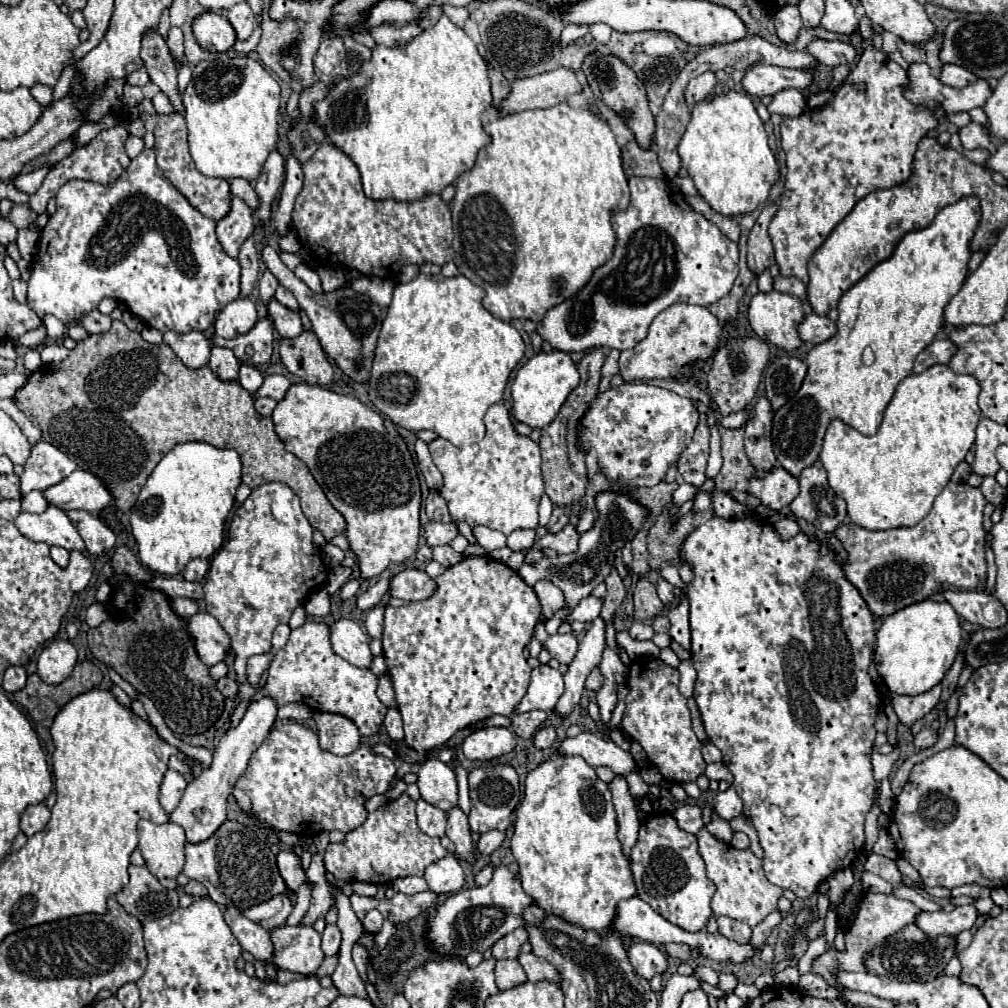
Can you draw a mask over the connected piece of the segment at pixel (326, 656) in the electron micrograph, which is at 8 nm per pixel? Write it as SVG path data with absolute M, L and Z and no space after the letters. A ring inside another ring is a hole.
M305 622L301 628L295 628L291 632L287 646L283 646L281 652L275 654L265 686L251 700L269 694L277 700L279 706L287 702L307 702L315 710L337 712L351 718L363 736L371 736L379 730L387 712L387 706L383 706L375 694L377 682L379 678L369 668L351 666L331 650L327 624Z

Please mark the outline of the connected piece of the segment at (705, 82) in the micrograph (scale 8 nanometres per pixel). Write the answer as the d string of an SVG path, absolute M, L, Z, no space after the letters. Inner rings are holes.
M705 72L697 78L693 78L689 84L687 84L687 90L685 90L685 102L687 106L707 98L715 88L715 74L713 72Z

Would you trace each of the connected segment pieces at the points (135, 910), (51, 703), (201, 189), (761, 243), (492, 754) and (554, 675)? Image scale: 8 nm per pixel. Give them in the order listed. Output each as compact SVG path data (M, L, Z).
M129 866L129 884L117 894L117 902L127 914L135 916L141 924L167 916L179 908L179 896L175 890L167 890L147 870L147 866Z
M75 672L67 680L63 680L57 686L45 684L37 674L31 674L27 678L27 686L15 694L15 702L21 704L21 708L31 716L35 724L35 732L47 752L53 752L53 738L49 734L49 728L53 724L55 714L75 696L91 690L91 686L83 688L81 682L75 682Z
M167 114L167 116L157 116L157 126L153 130L155 134L155 156L157 156L157 166L163 170L163 174L171 180L171 184L191 202L191 206L195 206L201 214L219 220L229 212L229 202L231 202L231 194L229 194L229 184L227 180L221 178L209 178L203 176L195 164L193 158L189 154L187 148L187 128L185 128L185 118L181 114Z
M767 204L761 210L755 226L749 232L749 240L747 240L747 264L749 264L751 272L755 272L755 274L761 274L765 268L769 268L771 264L775 264L773 244L771 244L771 238L767 234L769 222L773 220L775 212L777 212L777 204Z
M481 728L465 738L461 750L467 760L489 762L515 748L515 734L509 728Z
M543 664L533 668L531 684L525 698L519 702L515 712L529 712L529 710L545 710L551 712L561 698L563 692L563 676L559 670Z

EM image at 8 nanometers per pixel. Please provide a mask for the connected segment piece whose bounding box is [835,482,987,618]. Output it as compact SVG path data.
M949 482L945 490L935 498L931 512L911 528L893 528L883 532L871 532L861 526L845 524L835 530L835 536L843 542L849 562L843 566L847 580L859 590L873 616L889 616L899 608L921 602L943 588L959 590L985 590L987 566L985 566L985 530L983 530L983 508L987 500L979 488L965 482Z

